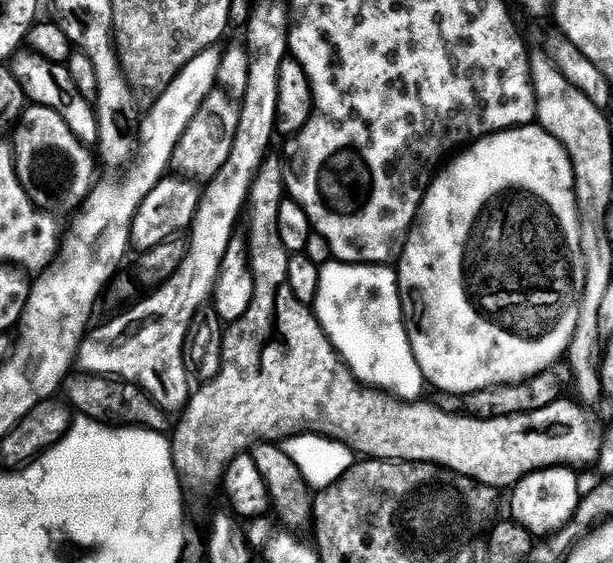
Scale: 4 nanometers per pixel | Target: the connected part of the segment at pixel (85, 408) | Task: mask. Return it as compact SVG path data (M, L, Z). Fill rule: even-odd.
M79 371L77 374L67 376L64 385L64 396L69 407L78 416L98 420L101 424L107 426L145 428L152 425L155 432L161 433L165 433L171 427L171 417L161 410L156 411L154 401L133 382L123 382L117 378L96 376L92 372ZM154 412L156 413L155 416Z

